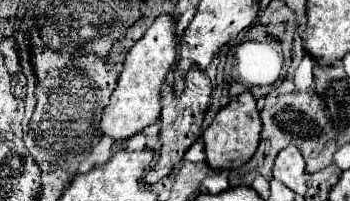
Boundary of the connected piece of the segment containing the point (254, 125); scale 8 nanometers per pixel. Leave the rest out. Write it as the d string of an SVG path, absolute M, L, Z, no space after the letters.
M250 92L236 96L228 106L224 106L204 130L202 140L206 146L206 162L212 170L236 170L244 166L256 152L260 142L260 112L256 108L256 98Z

